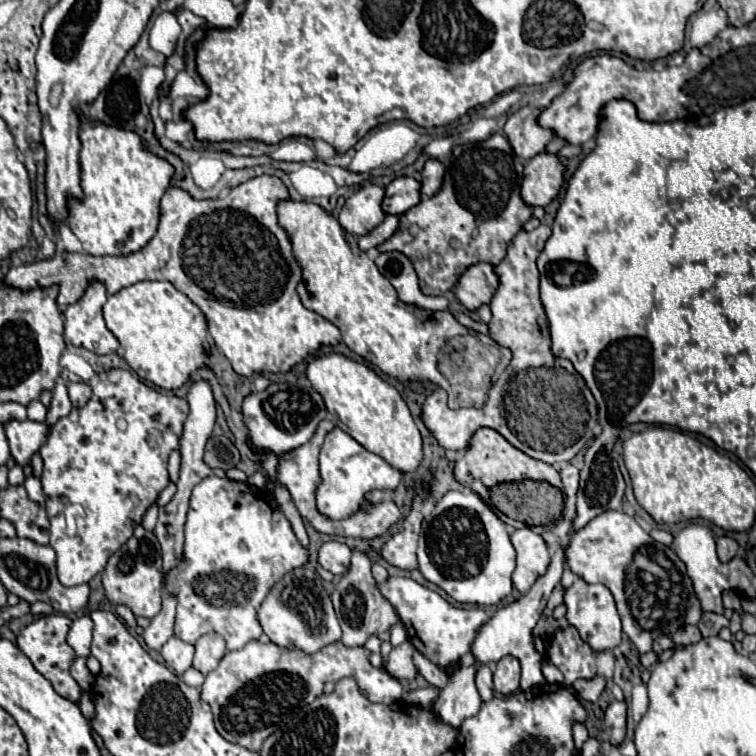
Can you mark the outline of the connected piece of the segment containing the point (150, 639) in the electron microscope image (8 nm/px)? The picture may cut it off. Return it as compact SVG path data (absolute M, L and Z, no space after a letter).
M163 590L163 610L151 620L151 624L149 624L149 626L145 628L145 632L143 632L145 644L147 644L151 650L159 650L159 648L173 636L175 606L177 606L175 594Z

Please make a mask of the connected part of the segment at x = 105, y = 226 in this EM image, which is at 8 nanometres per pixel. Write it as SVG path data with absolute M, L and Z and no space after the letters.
M81 114L81 188L83 198L69 198L67 224L83 242L83 250L93 256L119 256L143 248L155 234L161 216L161 196L169 188L175 168L161 156L143 146L137 132L127 132L119 126L109 126Z

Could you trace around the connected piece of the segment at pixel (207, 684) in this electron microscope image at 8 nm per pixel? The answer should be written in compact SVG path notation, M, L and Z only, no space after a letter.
M253 640L245 648L235 650L235 652L227 652L223 656L221 664L213 672L207 674L207 678L201 686L201 698L205 702L209 702L209 706L213 710L213 716L215 716L215 728L225 740L241 744L249 750L259 750L265 738L269 738L277 728L281 728L281 724L285 724L285 720L295 718L305 706L309 706L323 692L325 682L337 682L341 678L357 680L359 690L363 694L367 694L367 698L371 702L393 704L393 702L399 702L401 696L403 696L401 682L397 678L393 678L385 668L375 668L367 660L363 646L349 648L343 642L335 642L335 644L323 646L315 654L307 654L307 652L295 650L295 648L293 650L281 648L273 642L261 644L261 642Z

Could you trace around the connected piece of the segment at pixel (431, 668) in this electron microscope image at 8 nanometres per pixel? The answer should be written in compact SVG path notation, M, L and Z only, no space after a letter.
M415 652L413 654L413 660L415 660L415 666L417 670L421 672L421 676L435 688L445 688L449 684L449 674L445 670L441 670L437 664L433 664L431 660L427 660L421 652Z

